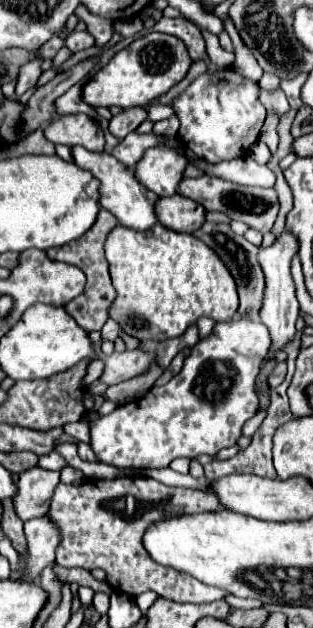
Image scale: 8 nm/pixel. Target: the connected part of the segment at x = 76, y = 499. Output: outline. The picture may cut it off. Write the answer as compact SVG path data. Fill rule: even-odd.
M147 476L85 480L83 484L59 482L47 512L49 520L57 524L57 530L61 530L61 544L57 546L55 562L65 568L101 568L107 572L107 582L129 596L153 590L159 596L175 602L199 604L221 600L227 594L225 590L205 586L187 574L155 564L141 546L145 528L155 520L193 512L217 512L221 508L223 506L215 494L189 488L171 488Z

